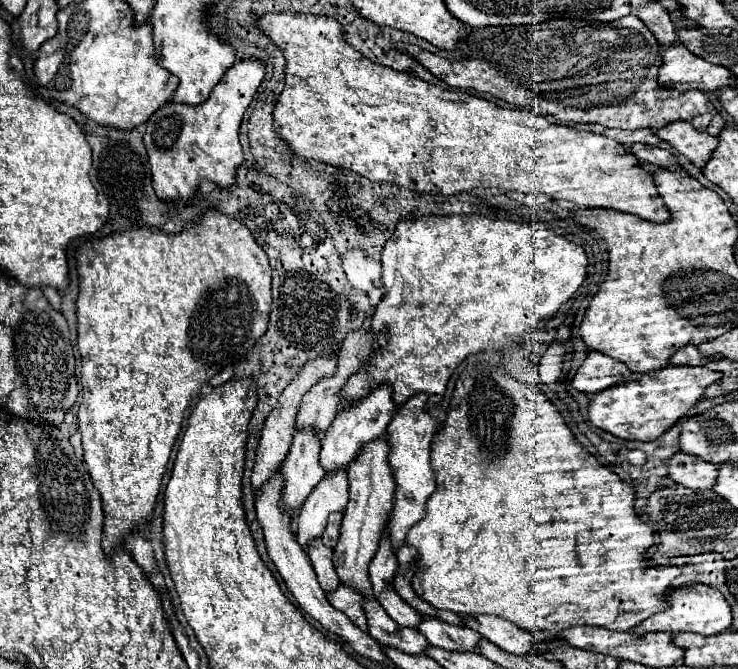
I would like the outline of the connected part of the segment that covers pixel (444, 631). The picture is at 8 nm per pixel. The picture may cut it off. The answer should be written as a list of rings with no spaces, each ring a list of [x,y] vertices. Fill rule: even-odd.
[[[424,617],[418,631],[424,633],[424,637],[430,641],[430,645],[440,647],[440,649],[460,651],[460,653],[478,651],[478,645],[482,641],[482,635],[474,633],[474,629],[470,629],[470,627],[454,627],[454,625],[446,625],[446,623],[442,623],[438,619],[430,619],[430,617]]]

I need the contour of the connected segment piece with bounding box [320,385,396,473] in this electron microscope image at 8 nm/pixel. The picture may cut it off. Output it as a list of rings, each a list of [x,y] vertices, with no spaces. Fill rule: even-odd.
[[[380,385],[358,405],[340,411],[338,417],[334,419],[334,425],[330,425],[330,429],[326,431],[326,435],[322,439],[322,451],[320,451],[322,469],[326,473],[346,471],[350,467],[350,463],[362,453],[366,443],[372,443],[372,441],[384,437],[386,427],[388,427],[390,419],[394,417],[394,411],[396,411],[396,405],[392,401],[392,389],[388,385]]]

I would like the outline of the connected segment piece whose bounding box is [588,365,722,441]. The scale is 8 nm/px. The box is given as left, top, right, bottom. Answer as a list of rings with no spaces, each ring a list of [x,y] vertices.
[[[668,365],[666,369],[644,373],[634,381],[626,381],[626,385],[614,385],[614,389],[606,389],[606,393],[594,393],[588,405],[588,419],[596,427],[622,439],[654,441],[680,417],[684,417],[688,409],[704,397],[704,389],[720,377],[722,373],[710,371],[708,367]]]

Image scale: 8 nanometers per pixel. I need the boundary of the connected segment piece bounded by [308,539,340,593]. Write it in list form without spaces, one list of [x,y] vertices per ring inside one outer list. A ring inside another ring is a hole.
[[[314,539],[310,543],[308,555],[310,555],[310,561],[314,565],[314,571],[318,575],[320,587],[326,593],[330,593],[332,589],[336,589],[340,585],[340,581],[338,581],[338,575],[334,573],[334,565],[332,565],[332,549],[326,547],[322,543],[322,539]]]

